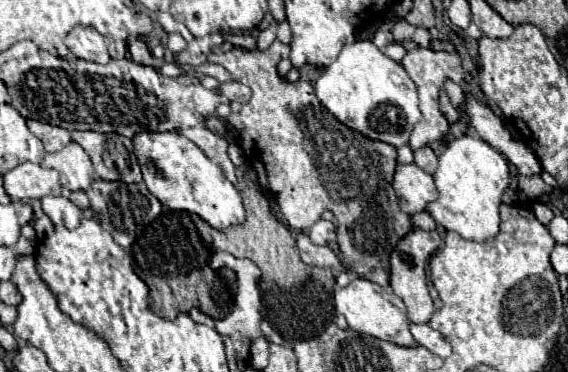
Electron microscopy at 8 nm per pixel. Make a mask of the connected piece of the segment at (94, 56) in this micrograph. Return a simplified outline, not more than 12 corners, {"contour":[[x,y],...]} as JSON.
{"contour":[[74,28],[64,44],[76,58],[108,64],[106,42],[94,28]]}

